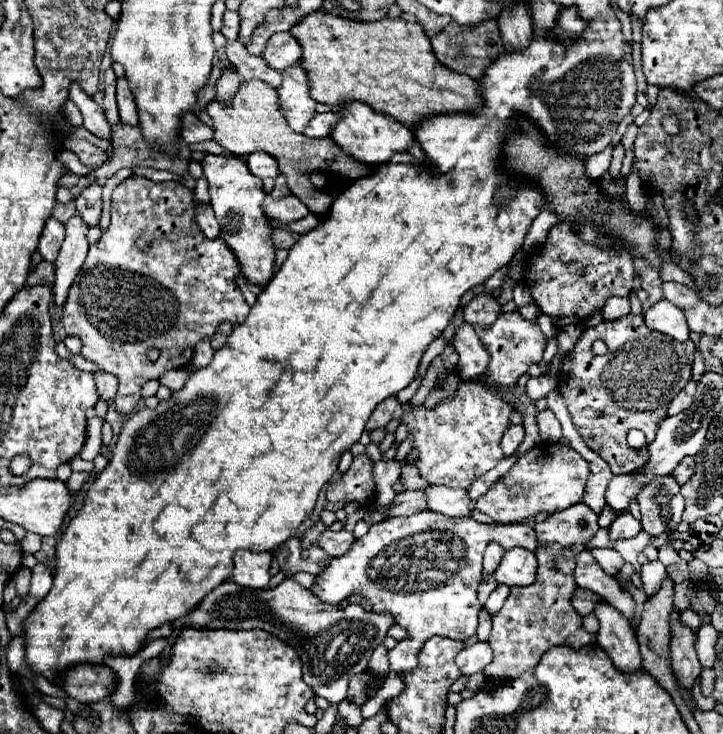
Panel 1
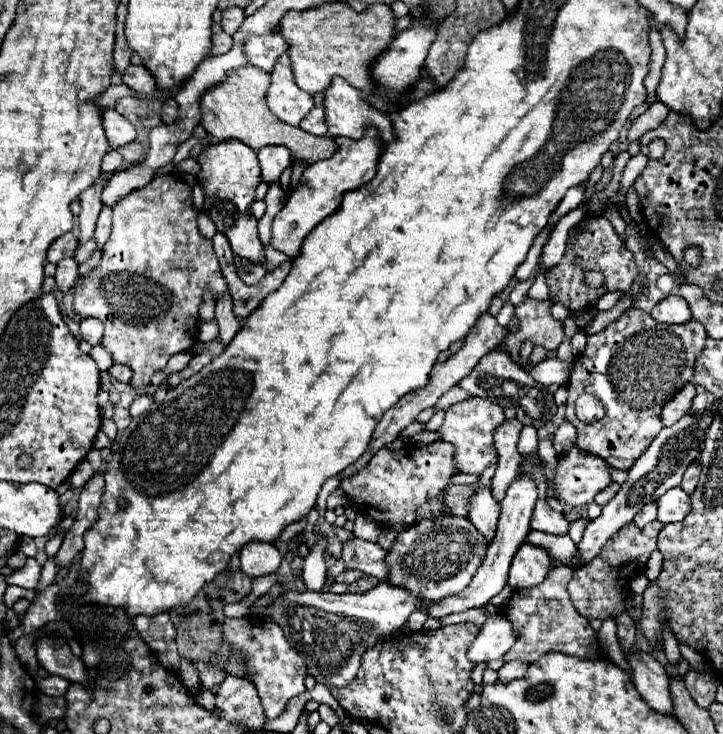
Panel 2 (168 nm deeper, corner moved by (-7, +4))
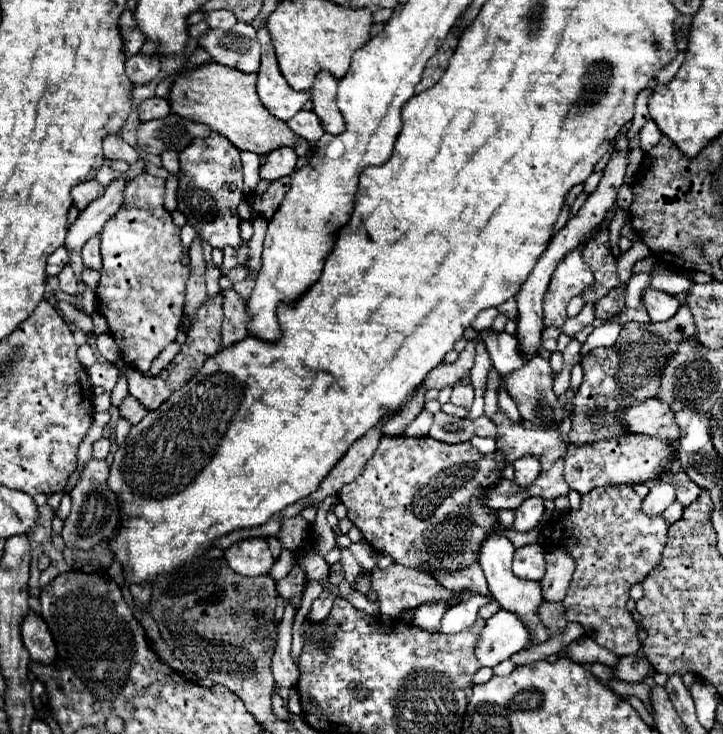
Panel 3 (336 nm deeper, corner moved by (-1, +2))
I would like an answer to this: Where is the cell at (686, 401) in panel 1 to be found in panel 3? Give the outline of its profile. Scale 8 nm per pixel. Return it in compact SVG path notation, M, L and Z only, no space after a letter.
M652 398L648 402L636 404L620 414L620 420L634 434L646 434L658 440L678 440L680 430L674 420L674 412L668 402Z

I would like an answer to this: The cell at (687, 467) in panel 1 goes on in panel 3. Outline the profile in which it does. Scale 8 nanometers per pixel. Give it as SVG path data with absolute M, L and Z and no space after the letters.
M684 470L676 472L670 482L672 482L672 486L676 488L676 500L678 500L682 506L692 504L692 502L698 498L698 494L700 494L700 488L688 478L688 474L684 474Z

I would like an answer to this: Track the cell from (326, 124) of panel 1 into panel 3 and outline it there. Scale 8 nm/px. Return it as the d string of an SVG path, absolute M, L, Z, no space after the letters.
M300 110L286 124L292 128L292 132L296 132L298 136L302 136L308 142L316 142L324 134L322 124L312 110Z

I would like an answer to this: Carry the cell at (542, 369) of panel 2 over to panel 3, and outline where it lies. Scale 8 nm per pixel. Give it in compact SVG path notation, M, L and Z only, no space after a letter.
M482 330L480 334L486 340L486 348L490 352L492 366L500 374L514 372L514 370L518 370L518 368L522 368L522 366L526 366L530 362L530 358L522 352L518 338L512 338L506 332L496 334L496 332L490 332L490 330Z

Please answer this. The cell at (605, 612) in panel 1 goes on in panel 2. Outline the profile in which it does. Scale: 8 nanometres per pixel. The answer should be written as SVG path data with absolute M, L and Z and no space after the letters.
M636 648L626 654L626 660L634 672L634 686L642 700L660 714L674 716L672 696L670 696L670 680L660 662L656 662L650 654L640 654Z

